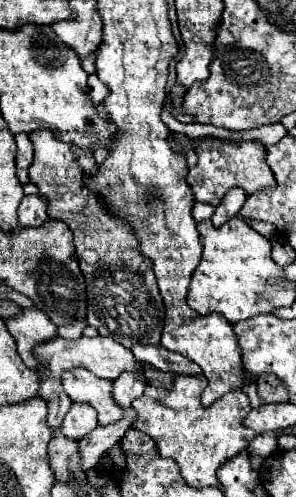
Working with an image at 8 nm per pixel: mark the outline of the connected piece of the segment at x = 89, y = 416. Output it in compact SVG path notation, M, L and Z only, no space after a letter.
M73 403L67 411L61 433L69 439L81 439L97 427L97 411L87 403Z

